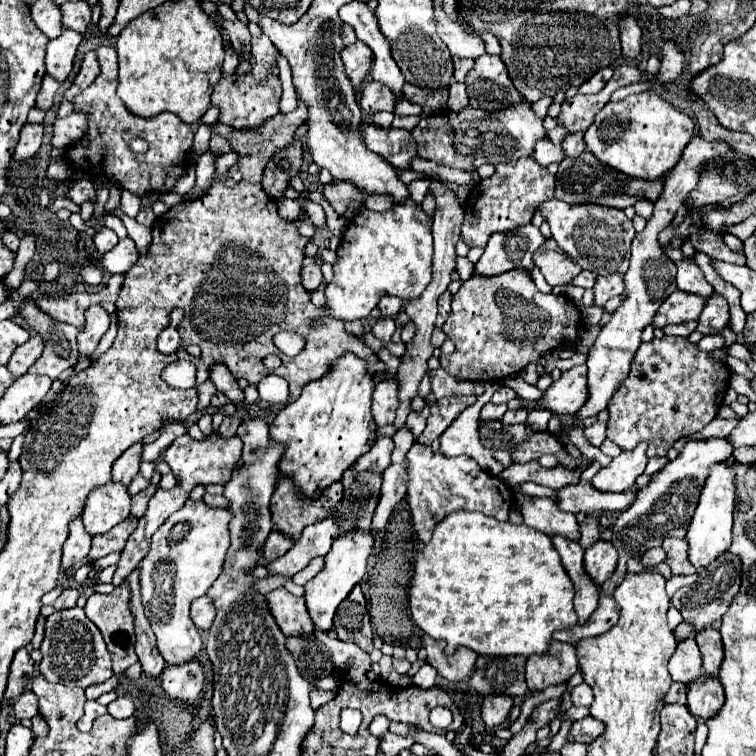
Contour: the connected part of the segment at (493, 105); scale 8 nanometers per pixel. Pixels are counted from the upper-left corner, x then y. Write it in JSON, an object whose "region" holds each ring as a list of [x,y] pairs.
{"region":[[[480,55],[474,69],[466,77],[466,87],[470,105],[484,111],[502,111],[524,101],[508,77],[500,55]]]}

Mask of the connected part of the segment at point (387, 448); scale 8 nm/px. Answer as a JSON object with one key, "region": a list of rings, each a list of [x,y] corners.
{"region":[[[380,435],[380,437],[374,441],[372,449],[370,449],[366,455],[362,455],[350,469],[344,471],[342,483],[344,483],[346,487],[350,487],[350,485],[356,481],[356,475],[360,475],[360,473],[364,473],[364,471],[382,475],[384,469],[390,465],[390,453],[392,453],[392,449],[394,449],[392,437]]]}

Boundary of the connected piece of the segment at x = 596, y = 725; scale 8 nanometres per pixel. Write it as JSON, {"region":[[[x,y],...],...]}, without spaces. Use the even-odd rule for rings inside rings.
{"region":[[[588,715],[588,717],[572,723],[570,735],[572,735],[574,741],[578,741],[578,743],[592,743],[602,731],[604,731],[604,723],[600,723],[600,721],[594,719],[592,715]]]}

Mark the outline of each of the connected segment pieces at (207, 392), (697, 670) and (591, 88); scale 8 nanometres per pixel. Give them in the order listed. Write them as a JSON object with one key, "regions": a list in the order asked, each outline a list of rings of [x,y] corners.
{"regions":[[[[210,379],[208,381],[204,381],[202,385],[196,385],[196,389],[198,389],[198,411],[204,411],[208,405],[210,405],[210,399],[212,399],[212,395],[216,393],[216,387],[210,383]]],[[[688,637],[678,643],[676,653],[668,661],[668,671],[674,681],[684,681],[684,683],[704,677],[702,655],[694,637]]],[[[606,67],[606,69],[600,69],[594,77],[590,77],[588,81],[584,81],[580,87],[578,87],[578,91],[580,93],[598,93],[604,85],[606,85],[606,81],[612,77],[612,69],[610,67]]]]}

